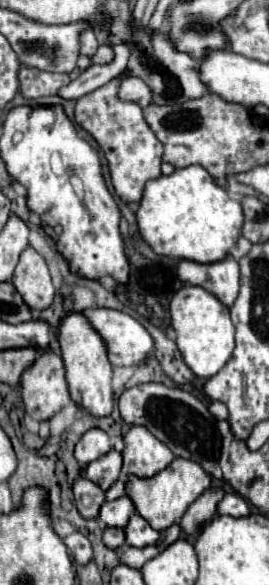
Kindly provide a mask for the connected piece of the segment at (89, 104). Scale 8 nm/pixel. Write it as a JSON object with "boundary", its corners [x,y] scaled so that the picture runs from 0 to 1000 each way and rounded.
{"boundary":[[[424,135],[401,145],[297,166],[275,186],[275,203],[312,224],[327,224],[357,238],[357,244],[387,258],[431,333],[468,347],[513,347],[543,309],[595,303],[602,244],[550,217],[528,186],[506,176],[461,176],[431,166],[439,145],[446,138]]]}

